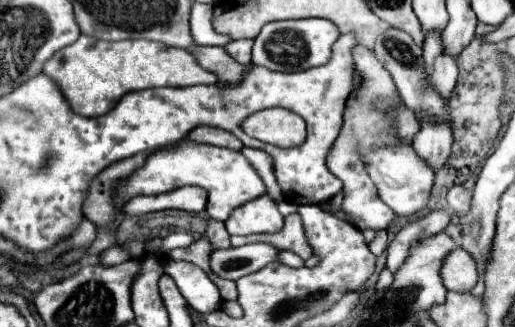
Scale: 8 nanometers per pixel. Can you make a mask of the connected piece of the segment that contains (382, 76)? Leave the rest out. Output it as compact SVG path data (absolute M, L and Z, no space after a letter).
M356 46L354 62L356 68L360 70L362 84L358 86L354 96L348 98L348 106L344 110L344 126L326 156L326 166L344 184L342 210L346 212L348 222L354 224L360 232L366 228L386 230L396 218L396 214L380 200L378 190L370 180L366 166L362 162L362 150L376 150L380 146L402 146L402 144L410 146L412 136L420 130L420 122L416 120L416 114L408 110L406 104L398 98L392 76L388 74L386 68L382 68L382 64L376 60L372 50Z

